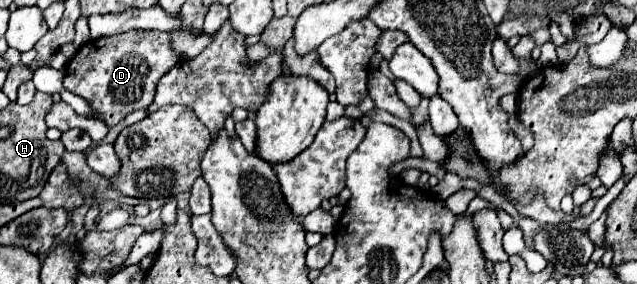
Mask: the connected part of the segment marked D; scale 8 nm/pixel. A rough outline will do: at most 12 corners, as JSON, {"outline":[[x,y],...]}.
{"outline":[[171,35],[89,41],[63,87],[113,127],[175,67]]}

